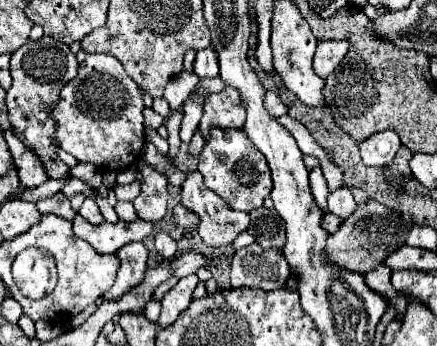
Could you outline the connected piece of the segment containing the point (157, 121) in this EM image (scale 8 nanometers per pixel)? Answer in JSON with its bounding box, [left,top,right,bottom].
[144,108,164,128]

